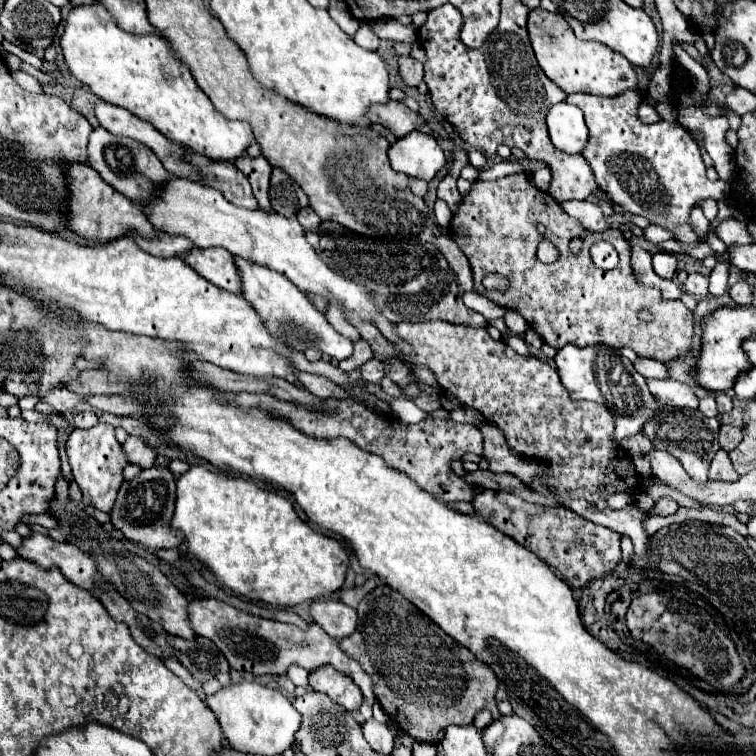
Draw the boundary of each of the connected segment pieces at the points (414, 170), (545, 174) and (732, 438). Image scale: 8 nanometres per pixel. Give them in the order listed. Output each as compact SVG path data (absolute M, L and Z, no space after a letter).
M412 132L406 138L400 138L390 146L388 156L396 172L422 180L432 180L446 166L444 150L438 146L436 138L422 132Z
M548 167L533 172L533 183L539 189L547 192L551 184L552 175Z
M722 424L720 426L720 446L730 452L734 450L734 446L738 446L742 442L742 428L736 428L732 424Z

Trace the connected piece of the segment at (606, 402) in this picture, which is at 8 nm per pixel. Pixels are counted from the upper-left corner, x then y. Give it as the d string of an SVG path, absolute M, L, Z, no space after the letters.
M568 344L556 354L554 360L558 366L560 380L568 388L574 400L592 400L612 410L612 416L616 418L616 438L618 440L642 432L644 422L648 422L648 418L656 414L658 400L650 394L646 378L636 372L632 362L624 358L620 350L610 348L610 346L576 348Z

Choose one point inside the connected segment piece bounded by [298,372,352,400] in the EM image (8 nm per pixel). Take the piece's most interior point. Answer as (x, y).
(322, 387)

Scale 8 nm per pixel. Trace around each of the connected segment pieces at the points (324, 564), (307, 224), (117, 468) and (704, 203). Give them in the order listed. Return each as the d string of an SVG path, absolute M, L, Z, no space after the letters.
M190 466L190 470L176 480L176 488L176 508L170 528L182 532L188 552L226 588L250 600L260 600L278 608L330 596L342 588L348 568L348 552L338 540L318 534L304 524L288 498L262 490L250 480L234 478L222 472L214 474L204 466Z
M306 206L304 210L300 210L296 218L304 226L304 230L316 230L316 226L320 226L320 222L322 222L320 216L310 206Z
M96 424L94 428L88 428L88 430L74 430L66 442L66 454L72 466L74 480L80 486L82 494L90 496L90 502L94 508L102 512L110 512L116 500L116 492L122 484L122 468L128 464L114 436L114 426Z
M700 200L698 202L698 208L702 208L702 212L704 212L704 216L712 222L714 218L716 218L716 214L718 214L718 204L716 204L716 200Z

